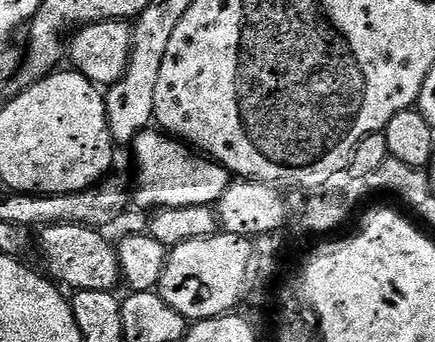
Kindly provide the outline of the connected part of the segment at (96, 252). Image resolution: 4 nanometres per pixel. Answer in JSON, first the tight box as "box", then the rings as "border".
{"box":[38,224,121,292],"border":[[[50,224],[40,234],[38,248],[40,244],[44,264],[48,267],[47,275],[65,289],[72,288],[71,290],[76,292],[82,290],[116,292],[121,287],[120,259],[116,253],[116,244],[108,241],[103,231],[81,224]]]}

